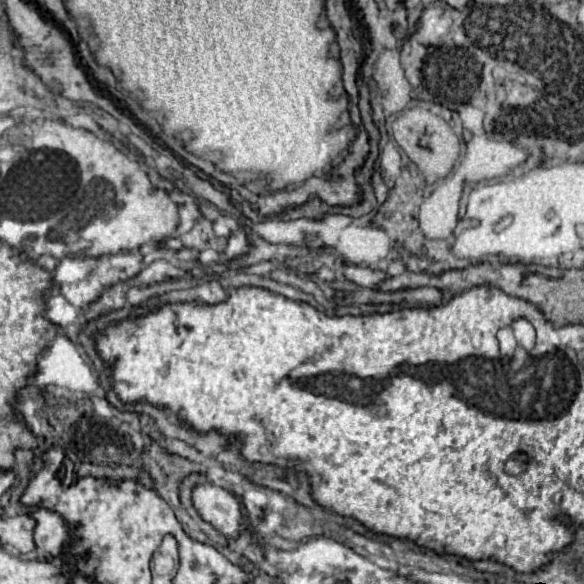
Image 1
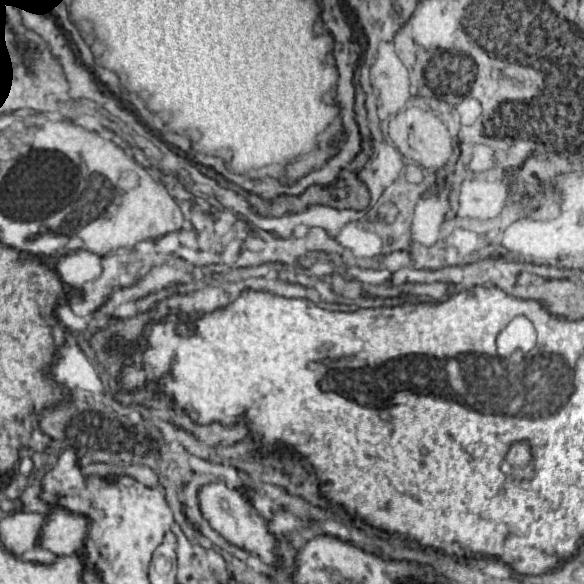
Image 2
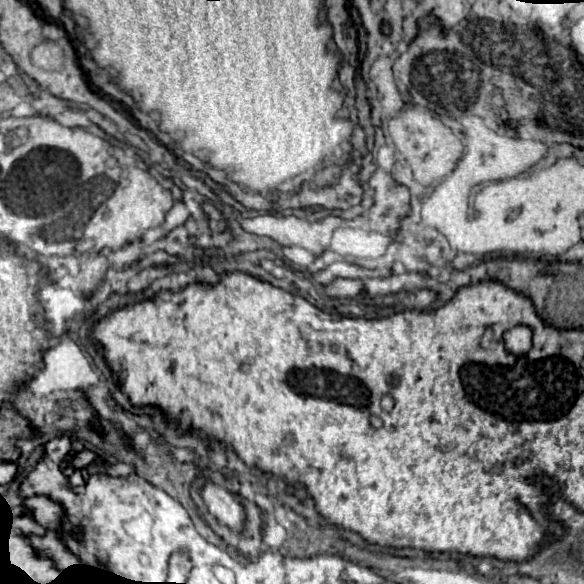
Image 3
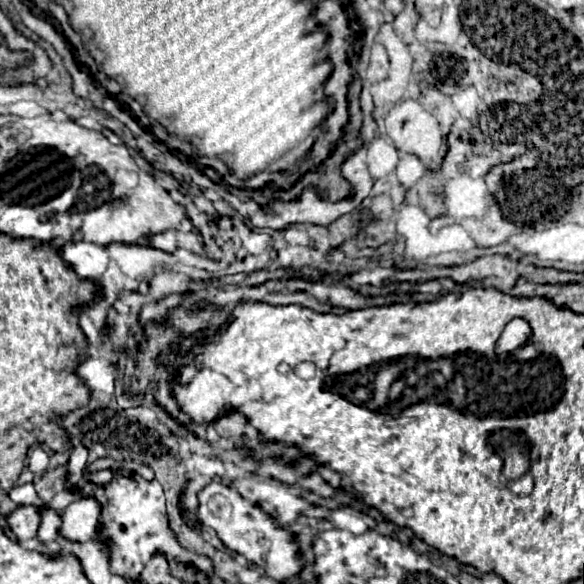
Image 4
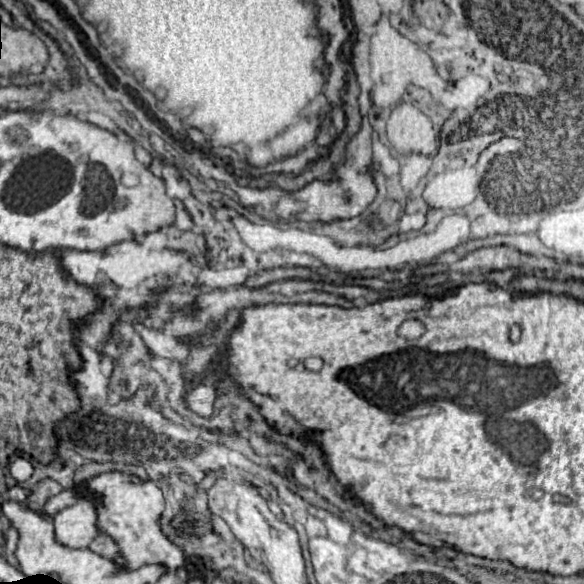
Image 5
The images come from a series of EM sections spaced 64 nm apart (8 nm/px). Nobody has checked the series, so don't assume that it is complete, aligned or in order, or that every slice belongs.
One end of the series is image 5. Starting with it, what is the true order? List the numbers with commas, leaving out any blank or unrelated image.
5, 4, 2, 1, 3

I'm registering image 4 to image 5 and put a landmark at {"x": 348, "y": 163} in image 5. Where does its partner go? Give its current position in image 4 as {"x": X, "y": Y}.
{"x": 340, "y": 157}

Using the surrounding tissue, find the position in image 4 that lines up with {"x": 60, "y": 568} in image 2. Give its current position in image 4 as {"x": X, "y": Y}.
{"x": 66, "y": 556}

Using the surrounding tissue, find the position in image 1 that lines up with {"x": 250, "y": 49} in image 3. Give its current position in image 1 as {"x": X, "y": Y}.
{"x": 246, "y": 41}

